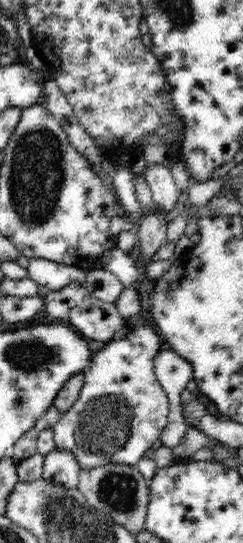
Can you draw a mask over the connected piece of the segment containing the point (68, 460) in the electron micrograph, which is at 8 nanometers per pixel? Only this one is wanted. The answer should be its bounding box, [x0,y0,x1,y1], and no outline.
[43,449,81,489]

